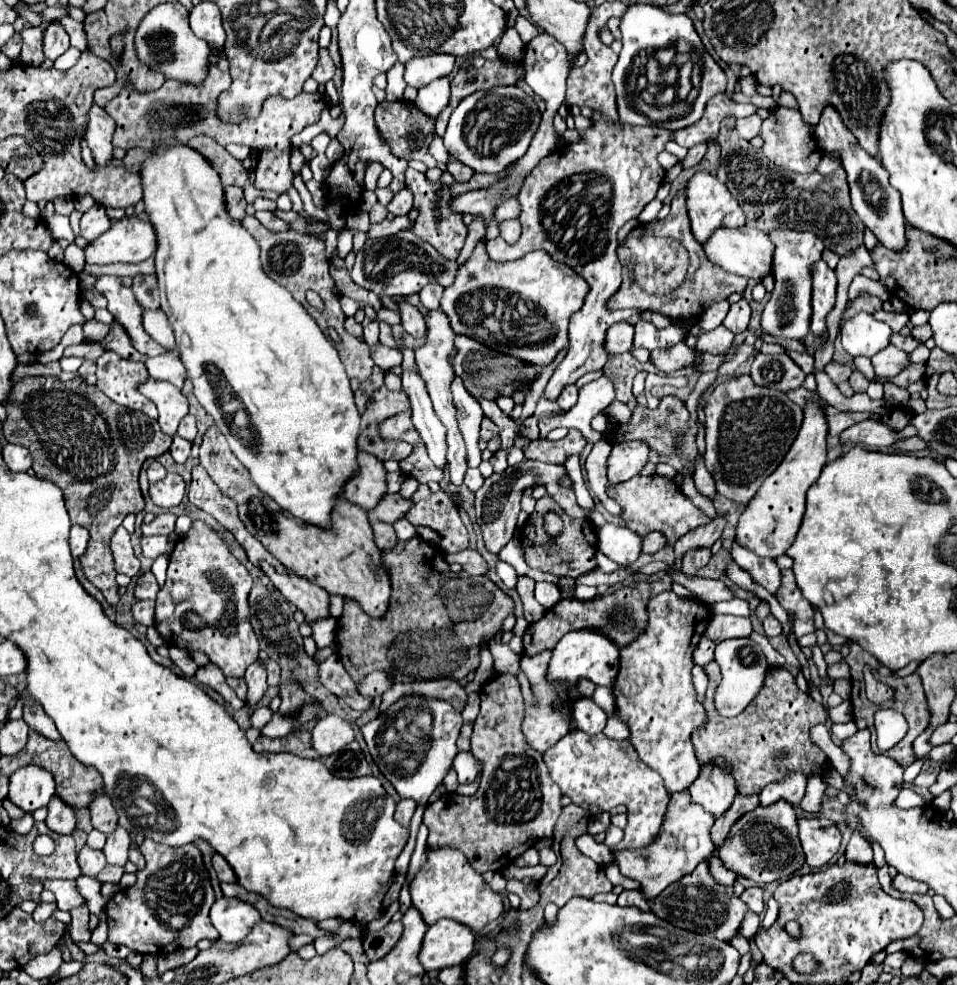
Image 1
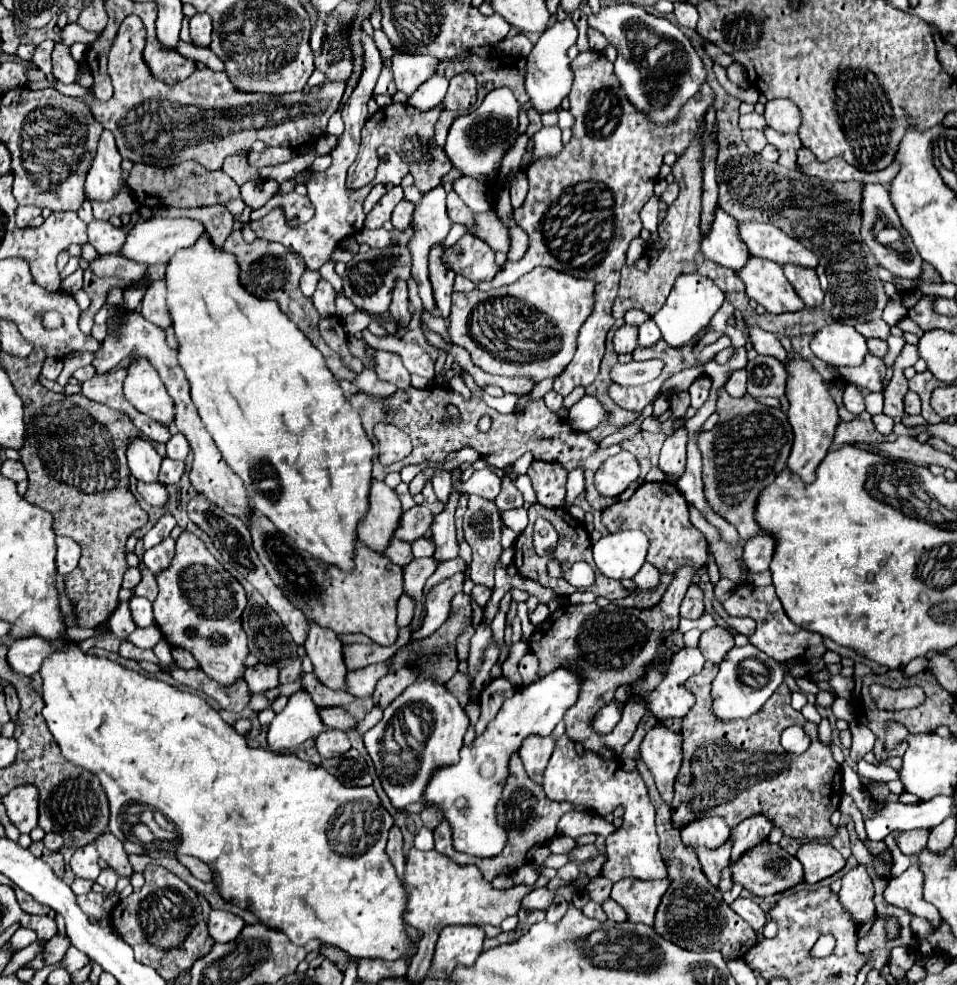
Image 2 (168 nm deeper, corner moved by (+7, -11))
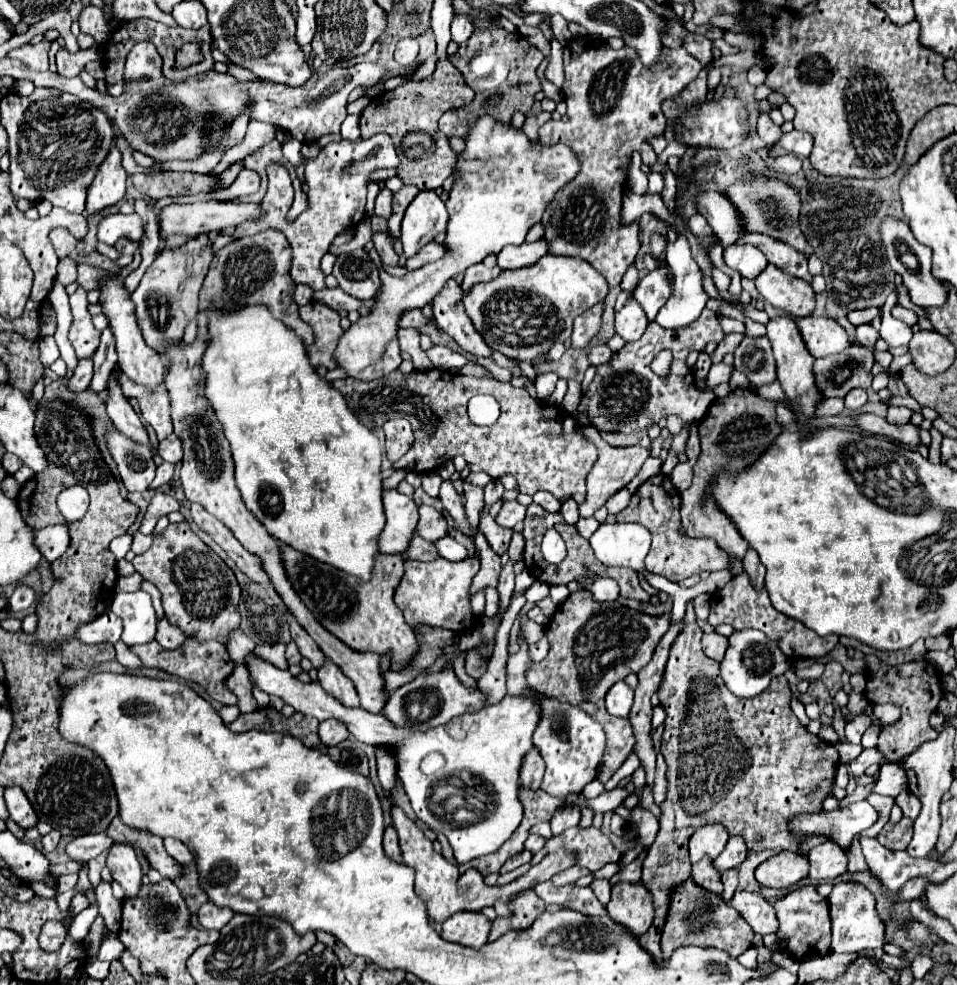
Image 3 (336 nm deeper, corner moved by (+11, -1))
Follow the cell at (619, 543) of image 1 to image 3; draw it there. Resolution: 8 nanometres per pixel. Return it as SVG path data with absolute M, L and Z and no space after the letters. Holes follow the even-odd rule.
M606 522L592 534L590 546L602 564L642 570L650 582L652 574L644 570L644 558L650 550L650 532L642 524Z

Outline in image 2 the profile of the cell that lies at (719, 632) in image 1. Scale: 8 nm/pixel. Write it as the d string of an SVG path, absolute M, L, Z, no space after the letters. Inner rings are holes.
M714 626L706 632L702 632L700 636L700 652L704 654L706 660L714 662L714 664L720 664L724 654L728 650L732 650L736 644L734 644L734 634L728 630L728 628L722 628L722 626Z

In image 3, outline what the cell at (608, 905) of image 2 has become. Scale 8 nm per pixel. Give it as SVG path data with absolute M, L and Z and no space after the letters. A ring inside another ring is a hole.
M598 878L598 880L594 880L594 882L590 884L590 888L594 890L594 894L598 896L598 900L600 900L604 906L610 902L610 888L612 888L610 880L606 880L606 878Z

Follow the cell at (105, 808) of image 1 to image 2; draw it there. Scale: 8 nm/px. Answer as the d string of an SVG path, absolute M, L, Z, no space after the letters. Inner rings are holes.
M104 832L102 836L98 836L98 840L94 840L94 846L100 854L100 858L114 868L120 876L132 876L132 866L128 862L128 854L122 848L122 842L118 842L110 832Z

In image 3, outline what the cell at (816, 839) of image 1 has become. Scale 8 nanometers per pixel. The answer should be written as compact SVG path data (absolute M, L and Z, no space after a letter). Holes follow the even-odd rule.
M822 842L808 852L810 878L812 880L834 880L842 876L848 868L848 856L834 842Z

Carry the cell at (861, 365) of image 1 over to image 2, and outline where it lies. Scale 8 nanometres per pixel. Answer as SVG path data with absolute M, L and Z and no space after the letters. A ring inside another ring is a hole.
M870 392L870 394L866 394L864 402L866 402L866 412L870 412L872 416L882 412L882 404L884 404L884 398L882 398L882 394L880 394L880 392Z

